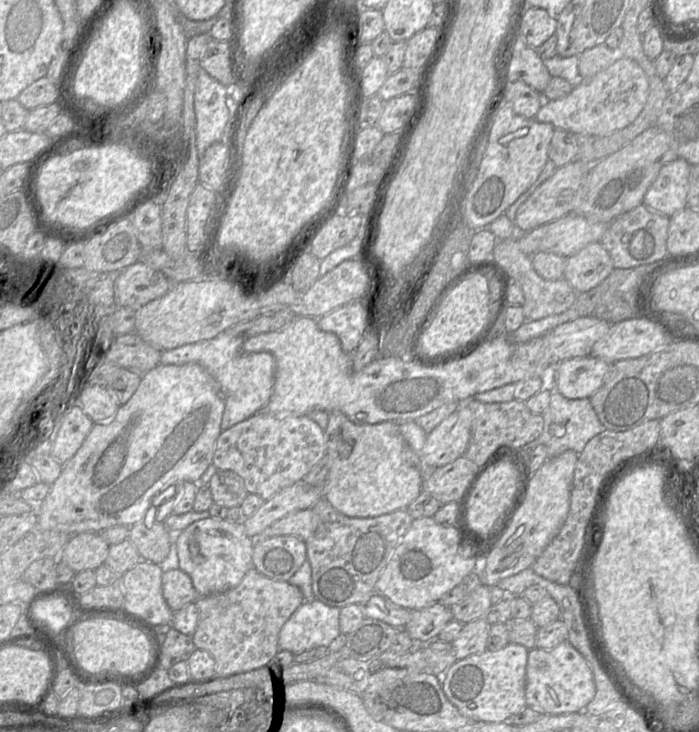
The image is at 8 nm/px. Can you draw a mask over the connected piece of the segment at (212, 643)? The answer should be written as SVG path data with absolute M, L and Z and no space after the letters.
M251 568L234 588L198 597L198 623L192 635L196 649L207 651L215 661L215 674L228 677L271 664L279 653L281 628L304 602L301 591L287 581L272 580Z

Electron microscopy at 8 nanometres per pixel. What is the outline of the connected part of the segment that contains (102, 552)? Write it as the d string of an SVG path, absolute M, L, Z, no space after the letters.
M85 532L70 536L58 560L65 563L75 573L84 570L95 571L107 557L110 545L100 533Z

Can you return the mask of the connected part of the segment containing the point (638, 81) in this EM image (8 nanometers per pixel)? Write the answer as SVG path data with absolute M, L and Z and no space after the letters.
M628 58L617 60L590 79L581 79L579 76L577 83L567 97L558 100L544 100L535 119L541 123L550 123L555 129L565 130L573 134L604 137L633 123L643 110L649 91L649 82L645 72L635 61Z

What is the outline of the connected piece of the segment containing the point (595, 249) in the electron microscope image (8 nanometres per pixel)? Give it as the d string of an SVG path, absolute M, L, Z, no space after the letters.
M595 242L567 258L563 278L577 293L584 293L603 282L613 269L609 253L600 242Z

